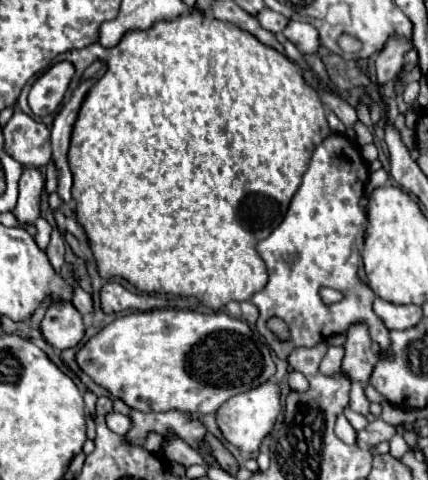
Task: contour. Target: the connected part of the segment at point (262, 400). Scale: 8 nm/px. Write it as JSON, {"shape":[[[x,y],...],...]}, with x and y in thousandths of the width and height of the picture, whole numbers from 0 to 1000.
{"shape":[[[633,794],[614,798],[614,806],[596,806],[577,819],[558,819],[544,823],[535,835],[526,835],[512,852],[507,852],[507,890],[516,898],[516,906],[549,927],[563,940],[591,944],[605,935],[610,919],[619,915],[619,906],[638,894],[638,881],[652,865],[652,806]]]}

